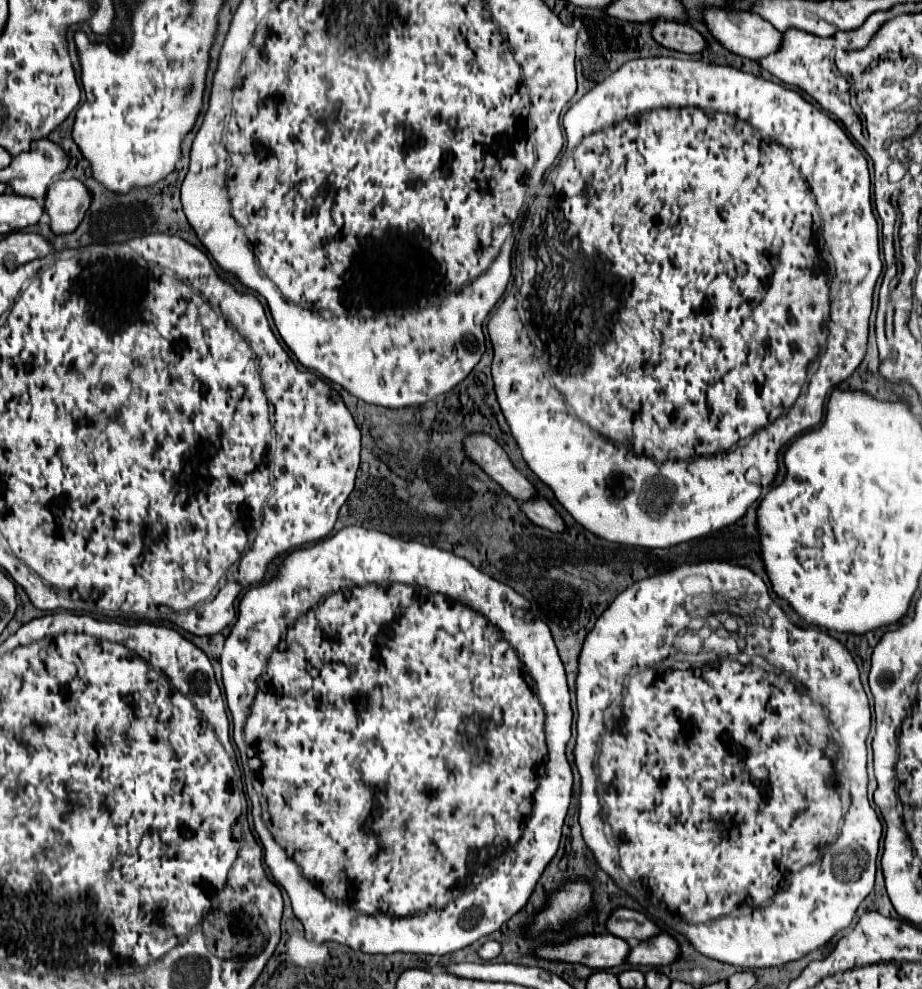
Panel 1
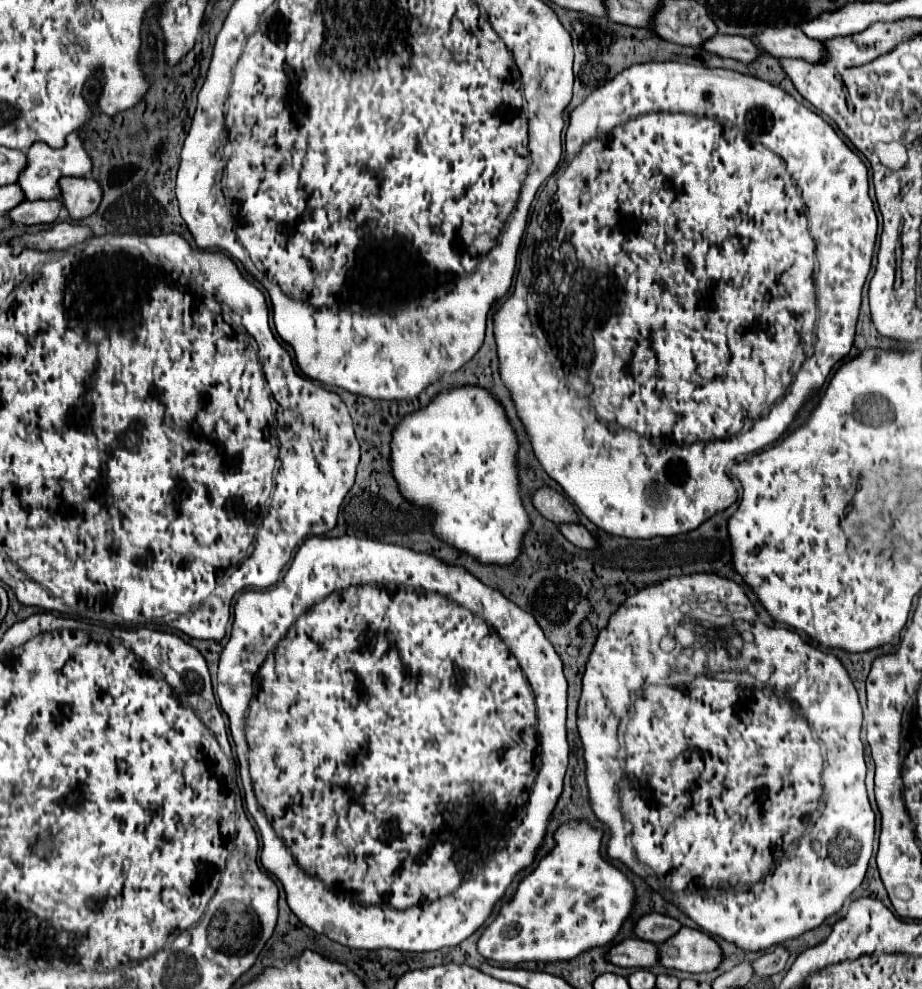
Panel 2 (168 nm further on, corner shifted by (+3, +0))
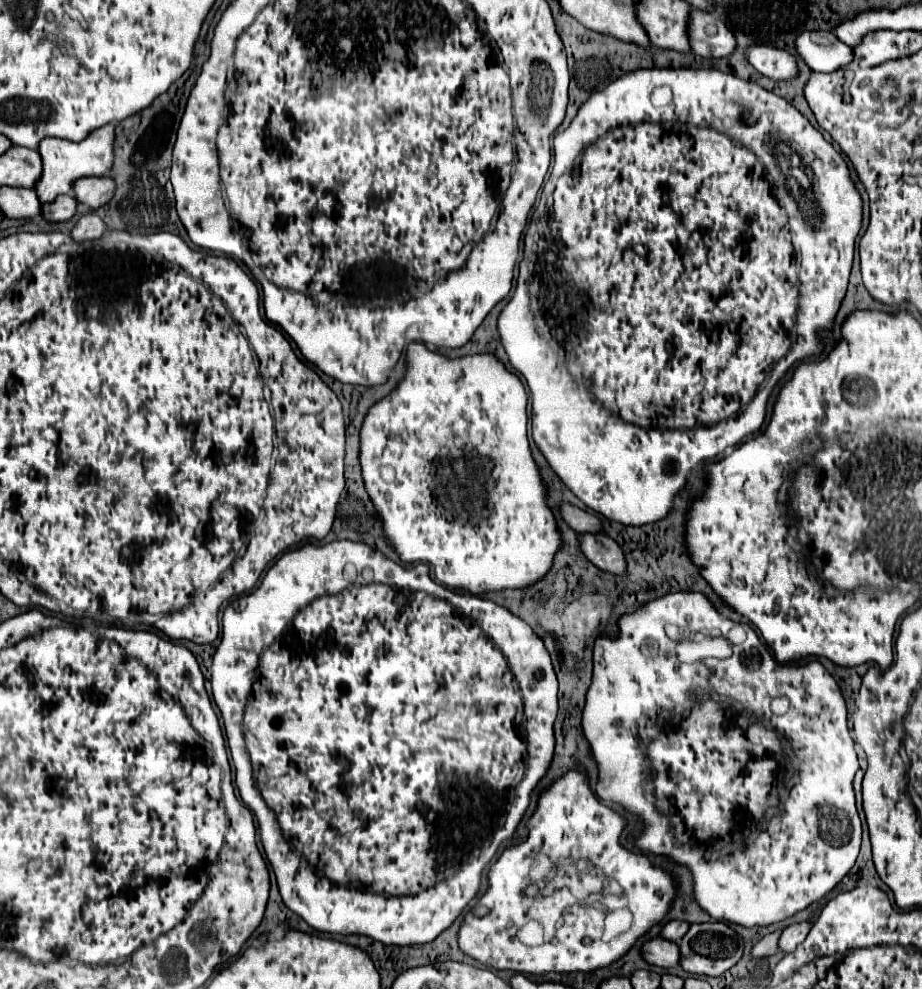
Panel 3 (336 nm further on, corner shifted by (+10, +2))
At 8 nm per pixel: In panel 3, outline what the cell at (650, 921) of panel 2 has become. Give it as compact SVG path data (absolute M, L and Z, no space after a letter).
M672 920L672 922L668 922L668 924L662 928L662 936L666 936L666 938L672 940L672 942L678 942L678 940L688 932L688 928L690 928L688 922Z

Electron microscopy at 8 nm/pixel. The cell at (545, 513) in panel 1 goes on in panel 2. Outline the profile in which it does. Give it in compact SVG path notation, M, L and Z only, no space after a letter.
M557 524L559 532L575 546L581 548L595 548L595 538L581 526L581 524Z

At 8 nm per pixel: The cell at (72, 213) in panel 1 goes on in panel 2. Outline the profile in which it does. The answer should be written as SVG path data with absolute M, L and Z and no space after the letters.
M87 176L81 178L61 178L61 202L69 212L71 220L81 220L91 216L101 202L101 186Z

